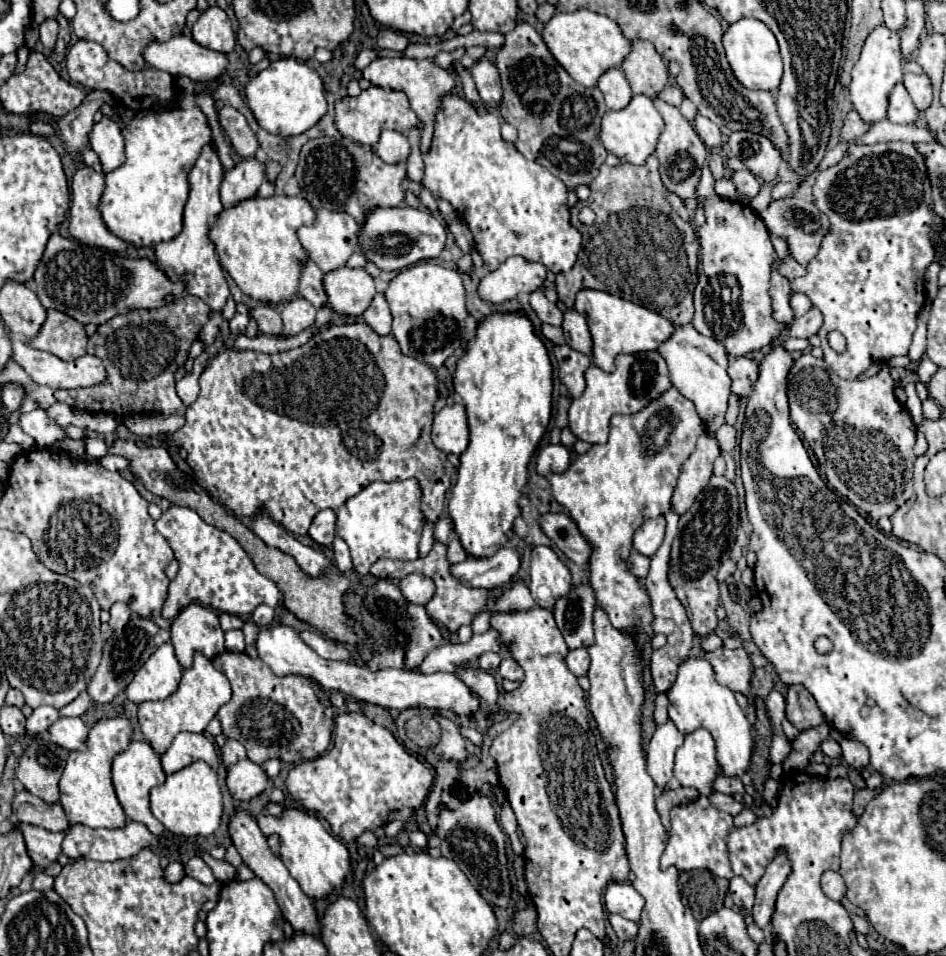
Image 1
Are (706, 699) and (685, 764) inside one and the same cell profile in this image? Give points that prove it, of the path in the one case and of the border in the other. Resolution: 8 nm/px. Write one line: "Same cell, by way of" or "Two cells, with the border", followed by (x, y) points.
Two cells, with the border (685, 736), (698, 729), (706, 729), (706, 731), (710, 732), (710, 735), (714, 738), (716, 761), (718, 761), (721, 774)

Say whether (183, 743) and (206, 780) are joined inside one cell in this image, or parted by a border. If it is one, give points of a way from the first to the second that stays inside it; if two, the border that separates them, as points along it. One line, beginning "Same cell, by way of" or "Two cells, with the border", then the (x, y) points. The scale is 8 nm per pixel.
Two cells, with the border (167, 775), (171, 775), (183, 769), (186, 765), (199, 760), (205, 761), (217, 770)

